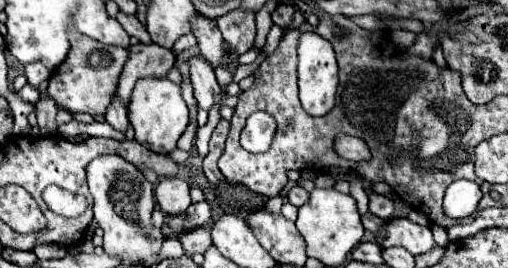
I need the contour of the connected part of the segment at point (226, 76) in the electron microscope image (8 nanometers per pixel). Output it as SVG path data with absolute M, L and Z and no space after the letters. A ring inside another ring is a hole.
M229 60L225 66L215 68L215 76L217 76L217 82L219 82L219 86L221 86L221 92L223 92L223 94L225 94L227 84L229 84L229 82L233 82L233 72L229 70L229 66L233 66L233 64L237 64L237 60Z

